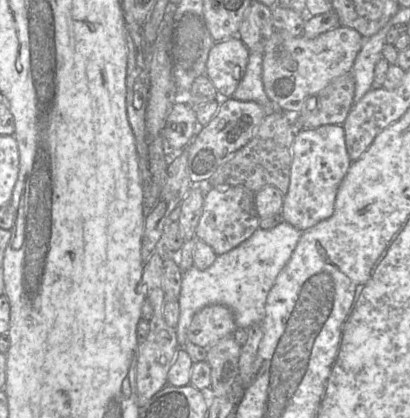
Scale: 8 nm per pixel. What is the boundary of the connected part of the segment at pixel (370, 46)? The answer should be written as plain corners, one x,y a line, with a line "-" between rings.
385,25
376,34
364,40
352,67
352,76
355,82
354,103
372,89
375,65
382,58
386,35
391,27

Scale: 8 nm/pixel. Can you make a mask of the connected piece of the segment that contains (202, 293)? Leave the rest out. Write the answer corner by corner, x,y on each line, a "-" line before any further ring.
282,221
272,229
264,230
258,228
250,238
242,242
239,246
225,254
218,255
214,263
207,270
201,271
192,266
185,271
182,275
181,292
178,298
180,315
176,333
179,349
189,342
187,330
193,316
206,306
224,305
228,307
234,314
237,328
248,329
253,324
262,323
265,317
265,305
268,294
277,276
291,258
302,233
303,231
298,230
286,221

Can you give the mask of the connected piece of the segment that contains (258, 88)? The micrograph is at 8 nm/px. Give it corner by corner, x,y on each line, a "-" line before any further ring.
250,51
245,74
232,94
232,98
241,101
254,101
267,112
279,110
268,98
262,80
263,52

